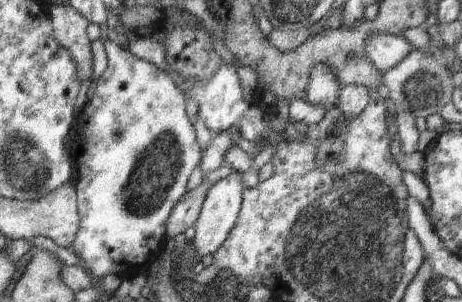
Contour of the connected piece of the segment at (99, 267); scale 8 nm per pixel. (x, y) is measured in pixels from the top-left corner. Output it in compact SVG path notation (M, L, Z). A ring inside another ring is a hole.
M105 35L101 41L107 54L107 68L96 80L92 99L86 100L76 115L71 146L72 180L81 220L72 251L84 260L85 269L99 282L108 274L123 278L137 274L148 276L150 265L162 255L170 212L186 194L190 175L203 155L195 126L186 113L186 99L171 75L147 60L136 58Z

